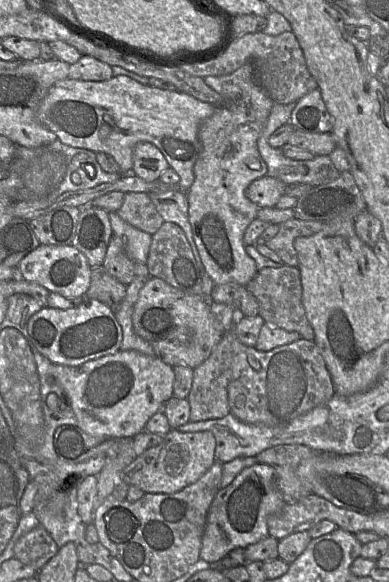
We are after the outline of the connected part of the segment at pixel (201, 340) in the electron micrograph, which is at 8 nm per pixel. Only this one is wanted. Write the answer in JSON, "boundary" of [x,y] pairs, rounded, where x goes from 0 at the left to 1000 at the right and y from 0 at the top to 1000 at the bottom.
{"boundary":[[[383,476],[342,524],[344,570],[396,600],[427,625],[501,634],[550,603],[578,569],[542,534],[542,519],[440,491],[404,476]]]}

